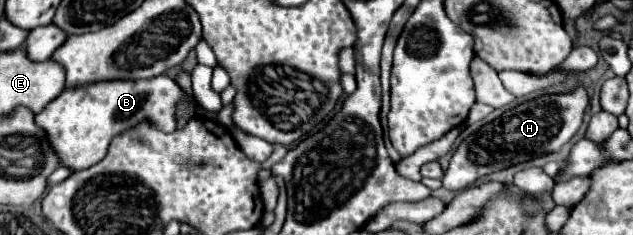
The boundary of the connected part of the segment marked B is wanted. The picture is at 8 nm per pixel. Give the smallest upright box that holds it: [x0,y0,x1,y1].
[35,75,183,171]

